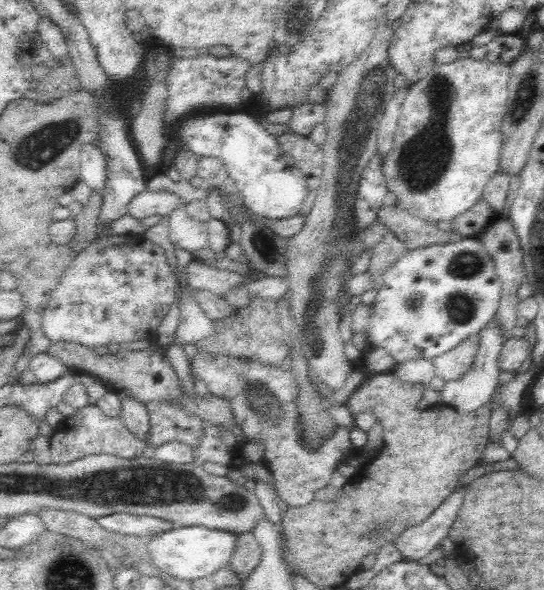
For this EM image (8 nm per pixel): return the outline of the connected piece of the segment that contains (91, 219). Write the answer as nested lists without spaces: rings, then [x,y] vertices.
[[[91,193],[86,207],[74,218],[76,224],[76,235],[69,241],[70,247],[74,252],[86,250],[98,237],[99,234],[99,214],[103,203],[103,195]]]

